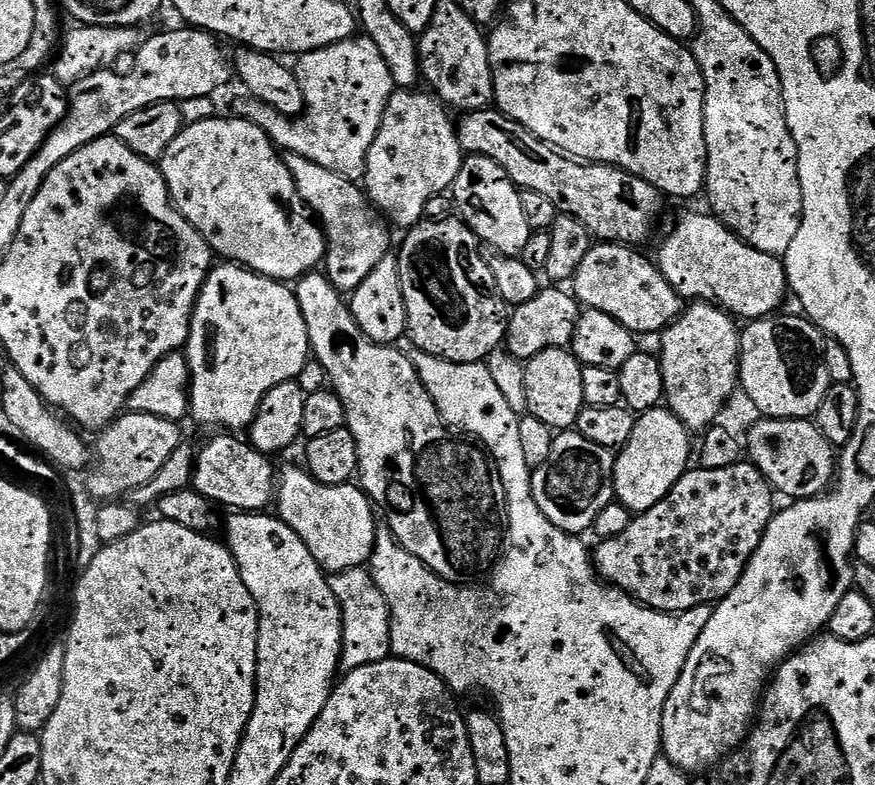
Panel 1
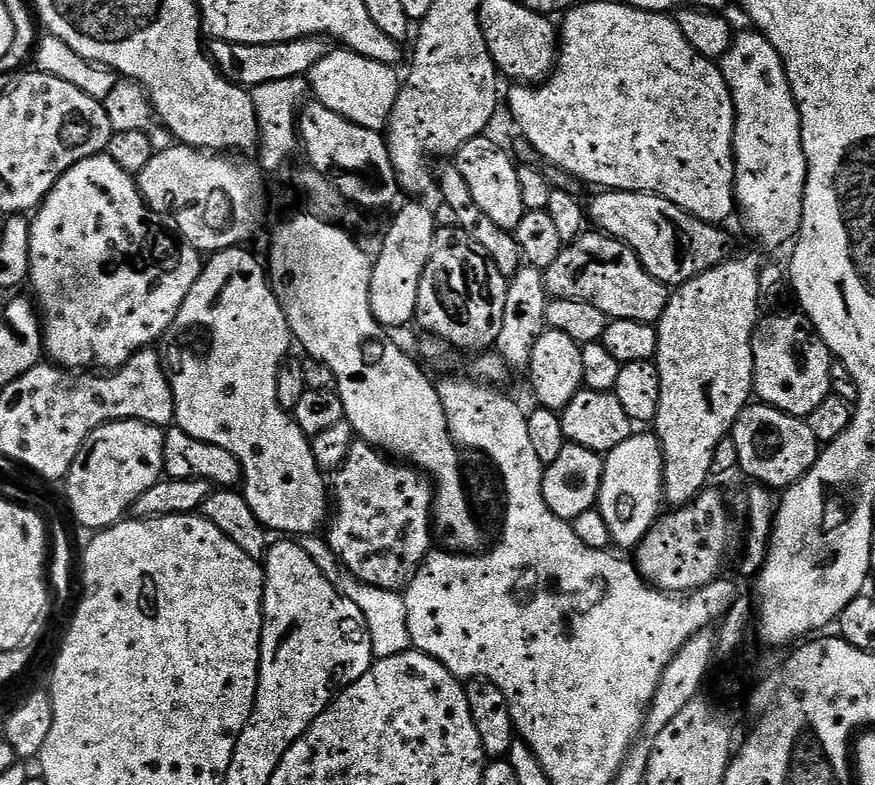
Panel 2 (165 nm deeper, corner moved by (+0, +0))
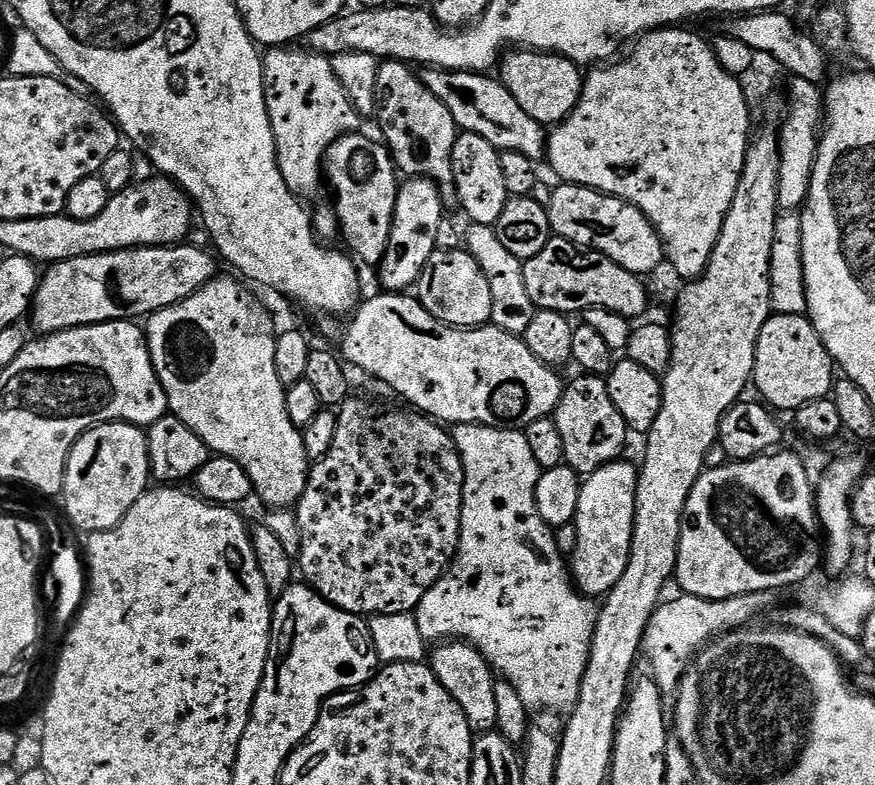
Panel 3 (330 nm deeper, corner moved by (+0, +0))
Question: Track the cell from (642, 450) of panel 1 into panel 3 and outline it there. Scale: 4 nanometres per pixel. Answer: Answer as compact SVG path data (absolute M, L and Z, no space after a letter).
M621 458L602 466L580 485L574 521L577 528L577 548L570 555L570 575L577 589L589 598L607 596L618 578L626 574L626 562L630 562L638 468L635 463L627 464L626 460Z

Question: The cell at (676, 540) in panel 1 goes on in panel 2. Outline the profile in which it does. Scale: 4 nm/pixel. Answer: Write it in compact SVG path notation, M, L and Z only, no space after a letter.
M705 487L689 504L665 511L636 545L636 570L651 587L669 594L687 594L721 579L720 567L732 544L732 516L723 494L712 487Z

